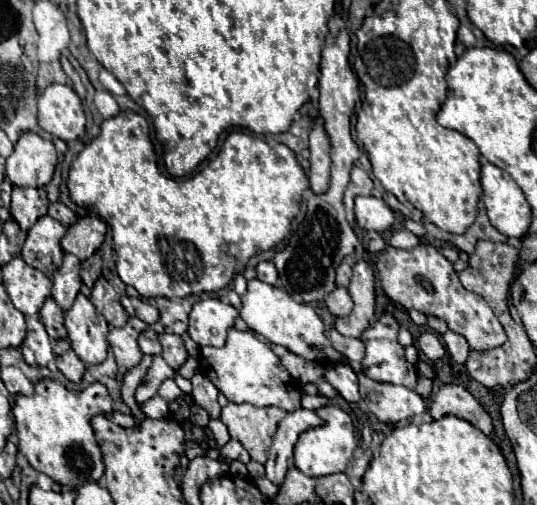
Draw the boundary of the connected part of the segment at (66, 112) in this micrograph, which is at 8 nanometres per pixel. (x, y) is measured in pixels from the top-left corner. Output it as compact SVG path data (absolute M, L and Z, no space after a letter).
M49 84L39 96L39 126L69 142L85 132L85 112L71 86Z

